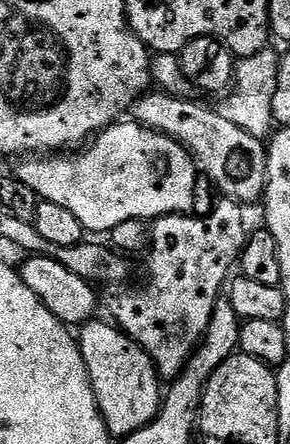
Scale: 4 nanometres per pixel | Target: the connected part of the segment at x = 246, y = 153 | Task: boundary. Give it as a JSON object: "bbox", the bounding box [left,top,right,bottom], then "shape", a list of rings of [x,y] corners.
{"bbox":[132,92,268,204],"shape":[[[150,92],[147,93],[145,96],[138,99],[137,102],[134,103],[132,107],[132,118],[133,121],[139,122],[142,126],[147,126],[150,130],[155,130],[156,132],[160,132],[161,134],[166,134],[172,140],[176,140],[188,153],[190,153],[193,157],[195,162],[198,163],[199,171],[203,175],[206,174],[208,177],[214,181],[214,186],[216,189],[219,190],[219,195],[225,196],[227,198],[234,199],[235,202],[239,204],[247,204],[246,202],[254,202],[263,197],[266,192],[266,181],[268,180],[268,146],[265,141],[261,138],[257,138],[256,136],[252,136],[248,132],[244,132],[244,128],[236,128],[236,124],[232,124],[232,120],[228,120],[225,118],[221,112],[221,109],[215,108],[214,110],[210,106],[205,106],[202,102],[193,102],[193,97],[187,96],[185,98],[174,98],[172,95],[167,94],[165,92]]]}

